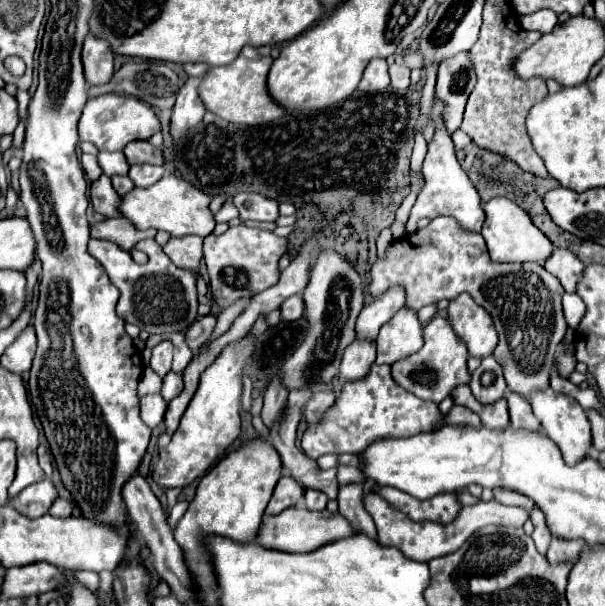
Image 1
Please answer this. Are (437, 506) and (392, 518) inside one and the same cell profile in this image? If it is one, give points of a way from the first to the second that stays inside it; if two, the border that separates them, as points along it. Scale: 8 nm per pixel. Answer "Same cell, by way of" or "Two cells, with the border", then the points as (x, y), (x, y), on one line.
Two cells, with the border (378, 495), (381, 495), (383, 500), (388, 501), (390, 505), (393, 505), (398, 511), (405, 513), (410, 519), (419, 522), (451, 523), (463, 507)

